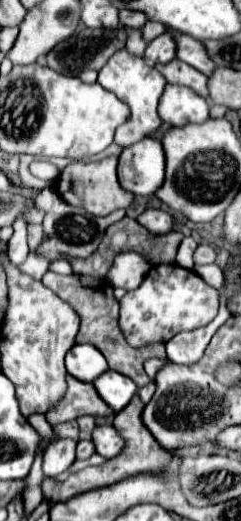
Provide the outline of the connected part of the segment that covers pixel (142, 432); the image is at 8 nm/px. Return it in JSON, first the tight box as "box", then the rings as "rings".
{"box":[42,395,170,501],"rings":[[[134,395],[134,399],[122,411],[118,411],[116,417],[114,417],[112,425],[118,431],[118,435],[124,439],[124,449],[120,451],[120,455],[116,455],[114,459],[108,459],[104,465],[86,467],[84,471],[76,473],[78,477],[72,475],[64,485],[56,485],[52,479],[44,479],[44,483],[42,483],[44,497],[54,499],[54,501],[62,501],[62,499],[68,499],[68,497],[84,493],[84,491],[110,487],[114,483],[120,483],[124,479],[130,479],[130,477],[136,477],[136,475],[142,475],[142,473],[154,473],[154,471],[162,473],[166,469],[166,465],[170,463],[170,453],[160,447],[160,443],[152,437],[152,433],[142,423],[142,409],[144,409],[144,403],[140,401],[138,395]]]}

